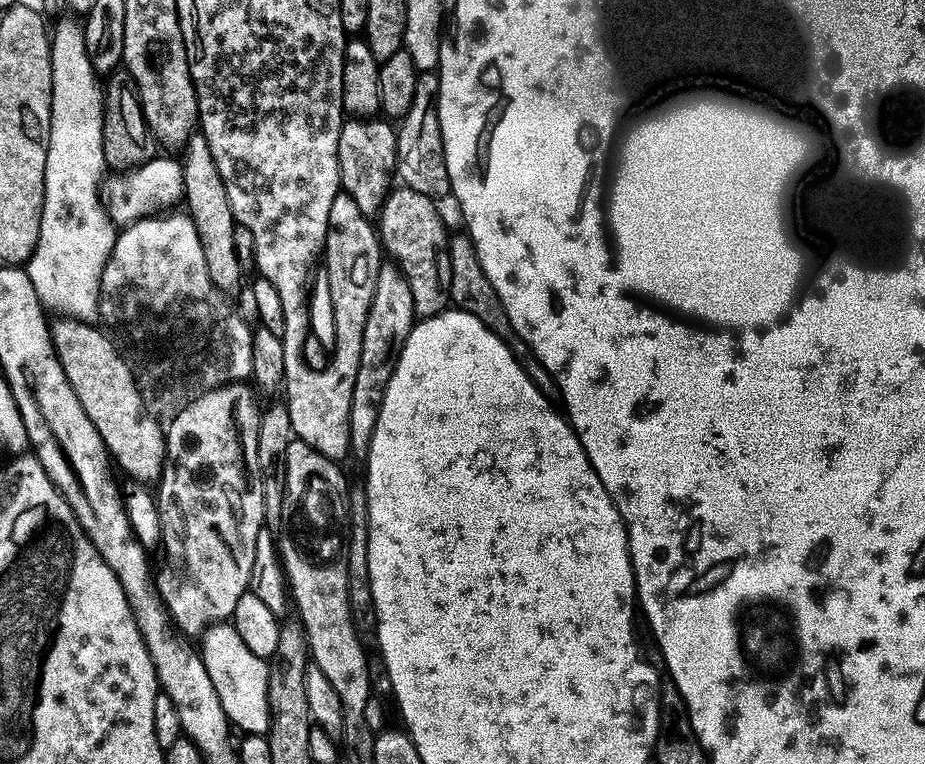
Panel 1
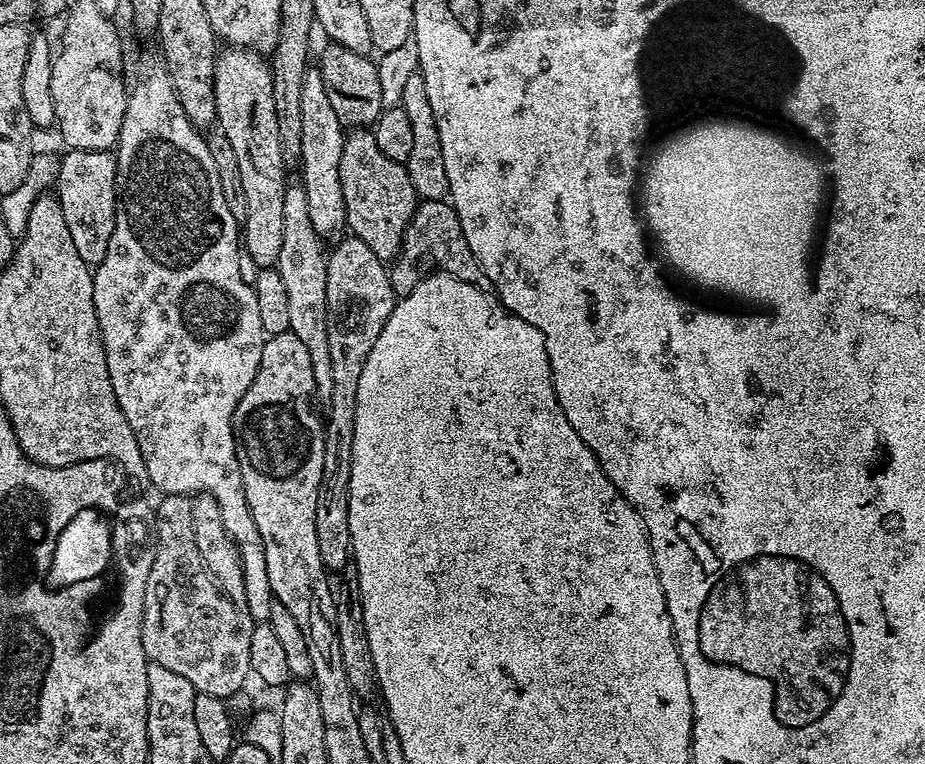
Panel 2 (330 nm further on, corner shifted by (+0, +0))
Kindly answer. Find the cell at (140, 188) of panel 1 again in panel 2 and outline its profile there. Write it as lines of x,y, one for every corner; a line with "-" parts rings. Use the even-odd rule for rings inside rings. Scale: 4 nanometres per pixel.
73,148
60,156
54,194
62,206
66,227
82,262
95,266
110,250
110,234
116,221
116,158
111,151
87,152

